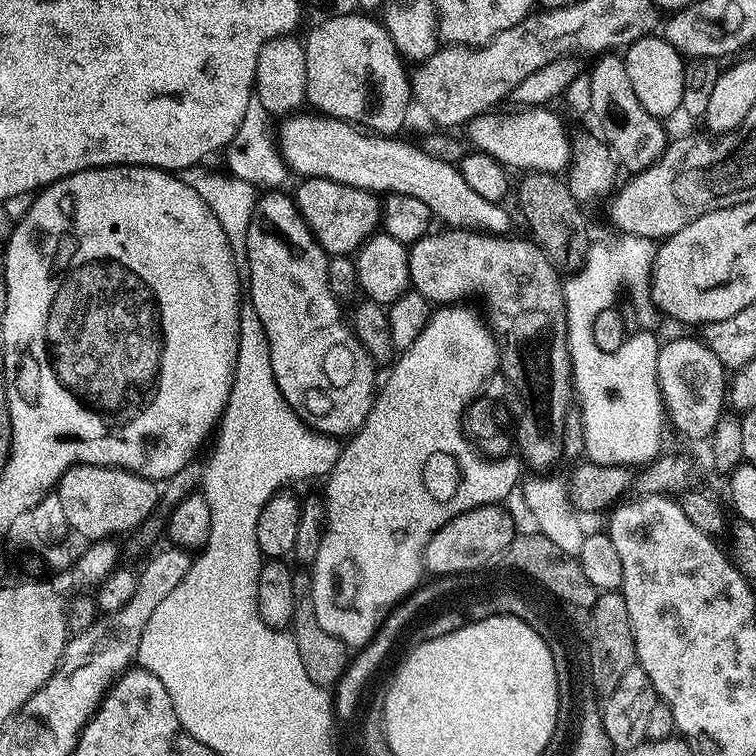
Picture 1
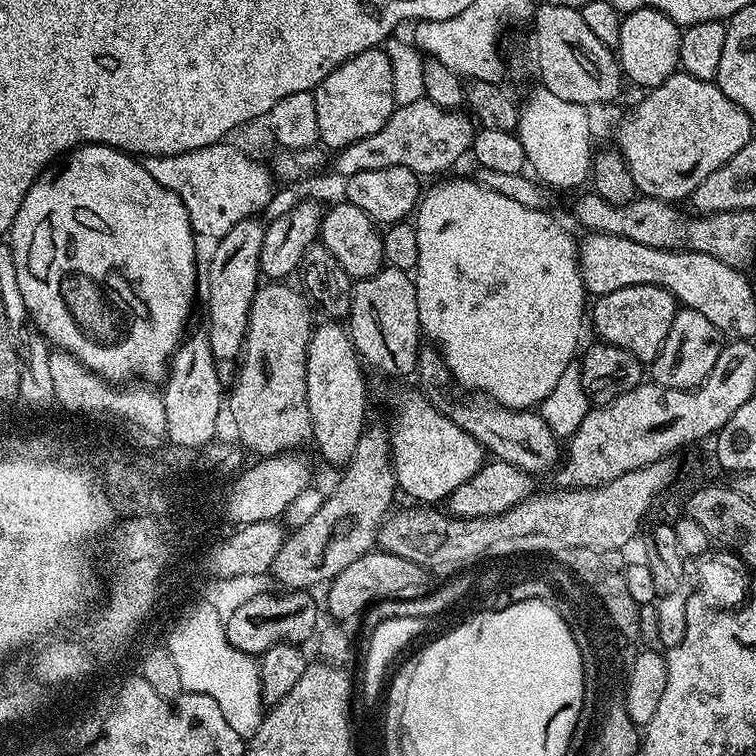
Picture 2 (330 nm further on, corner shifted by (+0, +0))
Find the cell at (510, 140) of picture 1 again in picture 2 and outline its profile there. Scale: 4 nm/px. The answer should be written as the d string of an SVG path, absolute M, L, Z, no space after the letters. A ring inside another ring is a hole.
M682 70L672 73L666 82L662 82L657 88L651 89L632 108L628 121L620 128L620 144L618 151L628 163L628 169L632 172L634 186L640 196L649 196L655 200L669 202L684 202L692 195L703 180L714 170L718 170L742 146L746 146L754 138L754 121L722 90L710 80L699 80Z

